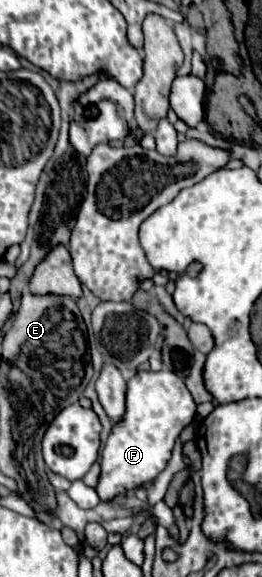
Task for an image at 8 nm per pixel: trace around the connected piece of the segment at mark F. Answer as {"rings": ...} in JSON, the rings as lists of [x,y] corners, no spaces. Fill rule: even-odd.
{"rings":[[[140,371],[128,379],[126,393],[126,415],[120,423],[114,425],[104,451],[102,451],[102,473],[96,493],[102,501],[108,501],[116,495],[134,491],[136,487],[152,481],[166,463],[170,461],[172,447],[180,431],[192,423],[196,415],[196,403],[192,401],[190,391],[184,381],[170,371]]]}

